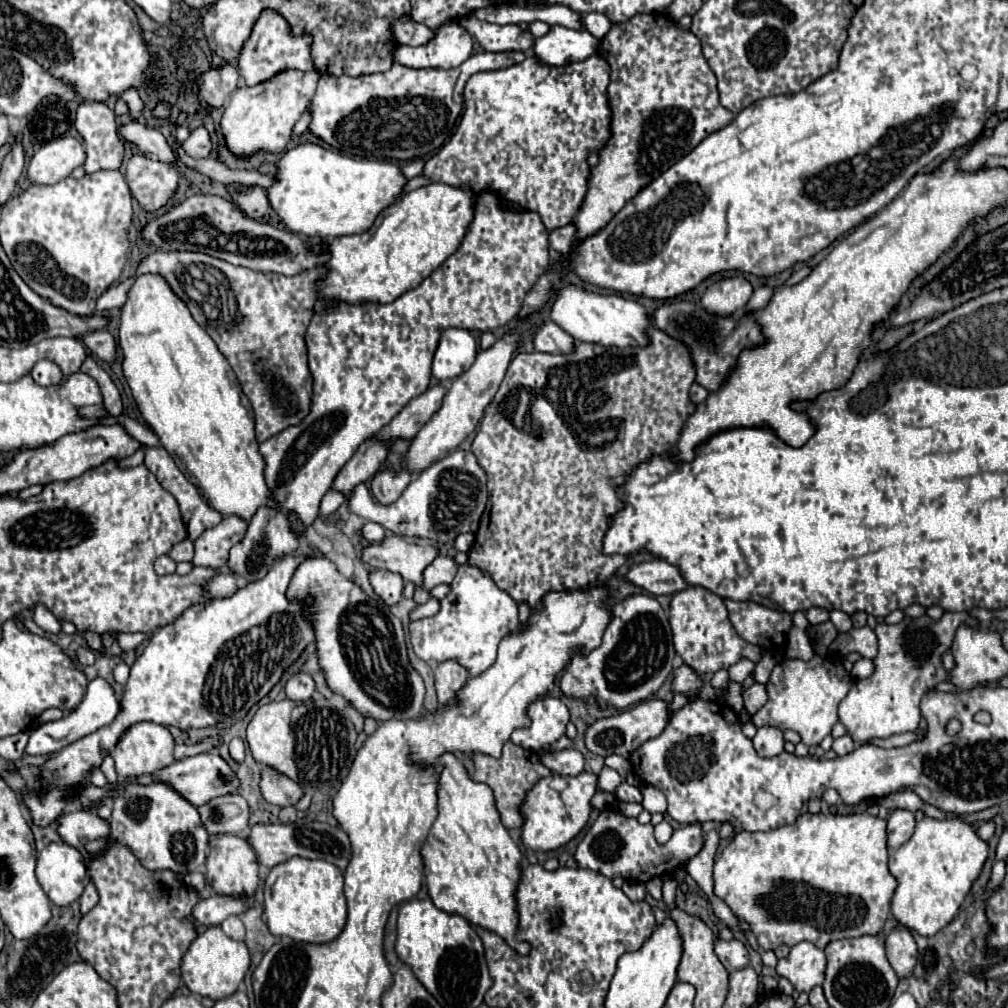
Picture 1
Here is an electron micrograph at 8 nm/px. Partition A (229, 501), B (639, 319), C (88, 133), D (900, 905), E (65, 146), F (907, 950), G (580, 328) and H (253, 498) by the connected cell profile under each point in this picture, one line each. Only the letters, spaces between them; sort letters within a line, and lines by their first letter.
A H
B G
C
D
E
F

